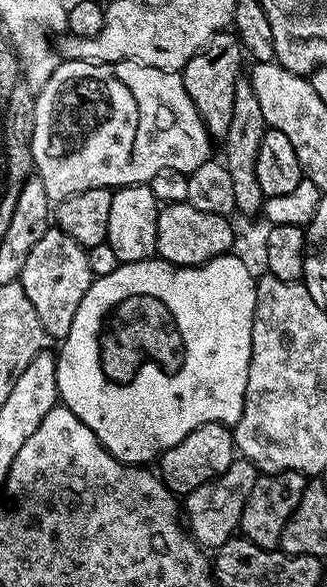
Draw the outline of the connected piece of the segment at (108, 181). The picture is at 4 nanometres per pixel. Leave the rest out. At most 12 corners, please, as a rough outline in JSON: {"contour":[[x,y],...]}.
{"contour":[[62,60],[34,97],[52,202],[211,159],[178,72]]}

